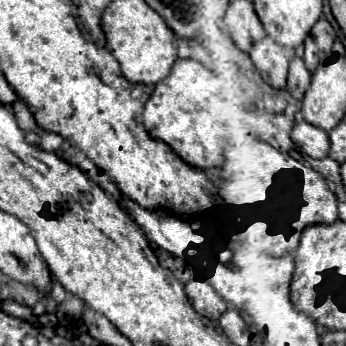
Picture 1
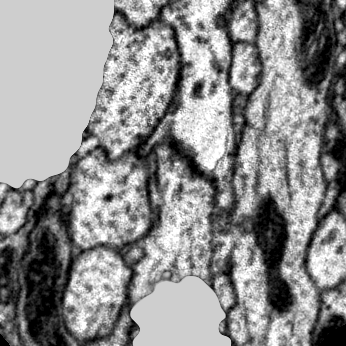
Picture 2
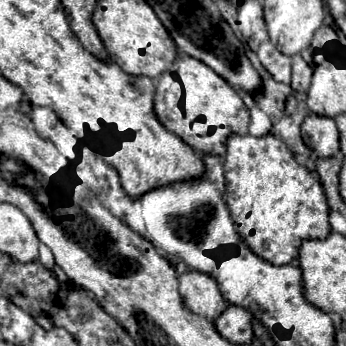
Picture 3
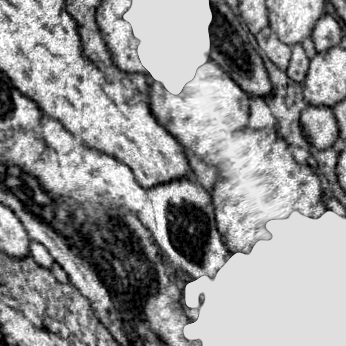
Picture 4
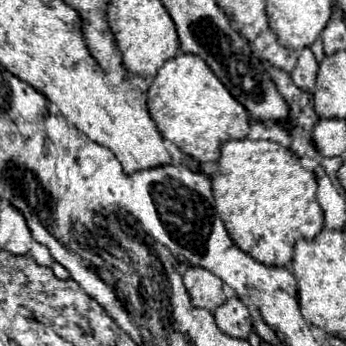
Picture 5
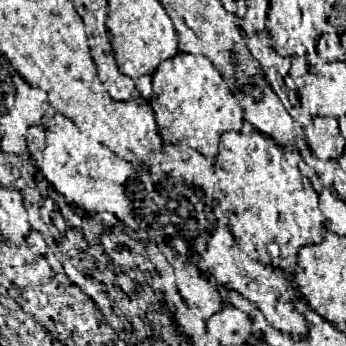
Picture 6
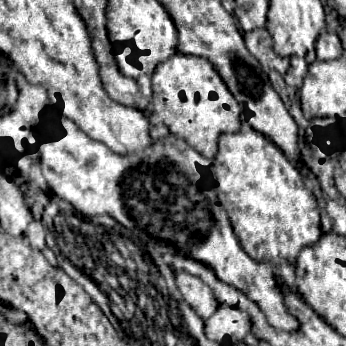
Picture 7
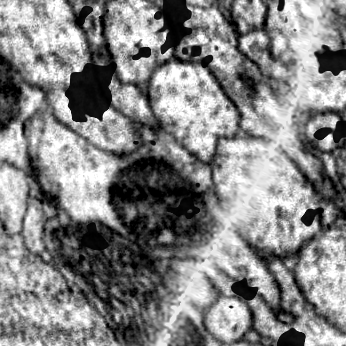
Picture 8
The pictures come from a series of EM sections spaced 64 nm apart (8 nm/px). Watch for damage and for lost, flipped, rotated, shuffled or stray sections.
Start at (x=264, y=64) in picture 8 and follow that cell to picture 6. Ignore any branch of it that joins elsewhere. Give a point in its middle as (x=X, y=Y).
(x=262, y=47)

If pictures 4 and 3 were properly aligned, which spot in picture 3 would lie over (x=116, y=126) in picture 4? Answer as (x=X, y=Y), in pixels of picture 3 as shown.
(x=122, y=123)

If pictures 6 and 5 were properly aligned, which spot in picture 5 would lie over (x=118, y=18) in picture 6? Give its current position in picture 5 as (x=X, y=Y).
(x=123, y=14)

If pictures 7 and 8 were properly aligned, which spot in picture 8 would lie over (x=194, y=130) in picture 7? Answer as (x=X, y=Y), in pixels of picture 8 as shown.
(x=192, y=136)

